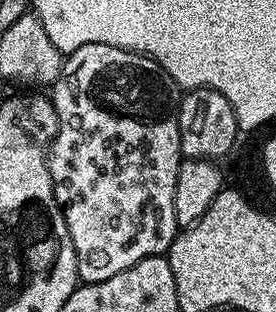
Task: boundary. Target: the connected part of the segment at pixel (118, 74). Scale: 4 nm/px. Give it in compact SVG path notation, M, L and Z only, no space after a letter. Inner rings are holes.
M82 44L63 59L59 78L52 85L52 99L58 119L58 129L54 135L54 141L50 144L50 150L46 153L46 165L50 171L54 197L64 214L64 222L68 226L68 234L76 250L79 281L82 284L104 282L104 278L112 278L112 274L120 274L120 270L128 270L128 266L136 266L136 262L144 258L169 253L170 244L180 231L176 222L174 199L176 198L176 174L184 159L178 125L180 92L171 76L151 56L143 53L129 52L107 44Z

